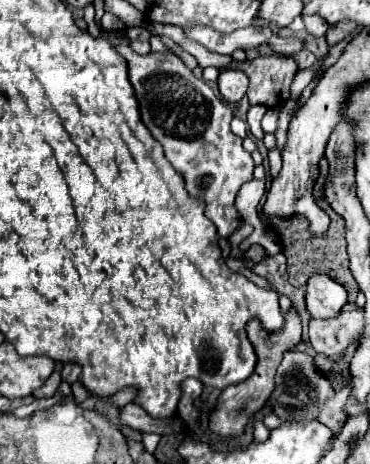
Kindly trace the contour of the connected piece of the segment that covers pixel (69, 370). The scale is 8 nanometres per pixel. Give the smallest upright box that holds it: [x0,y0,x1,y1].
[61,362,81,384]

